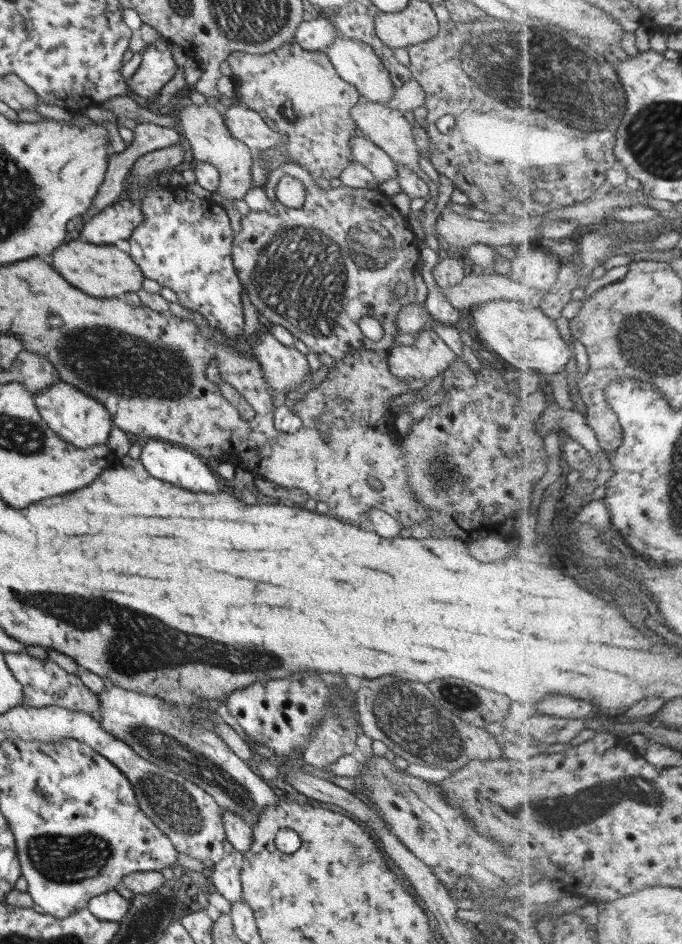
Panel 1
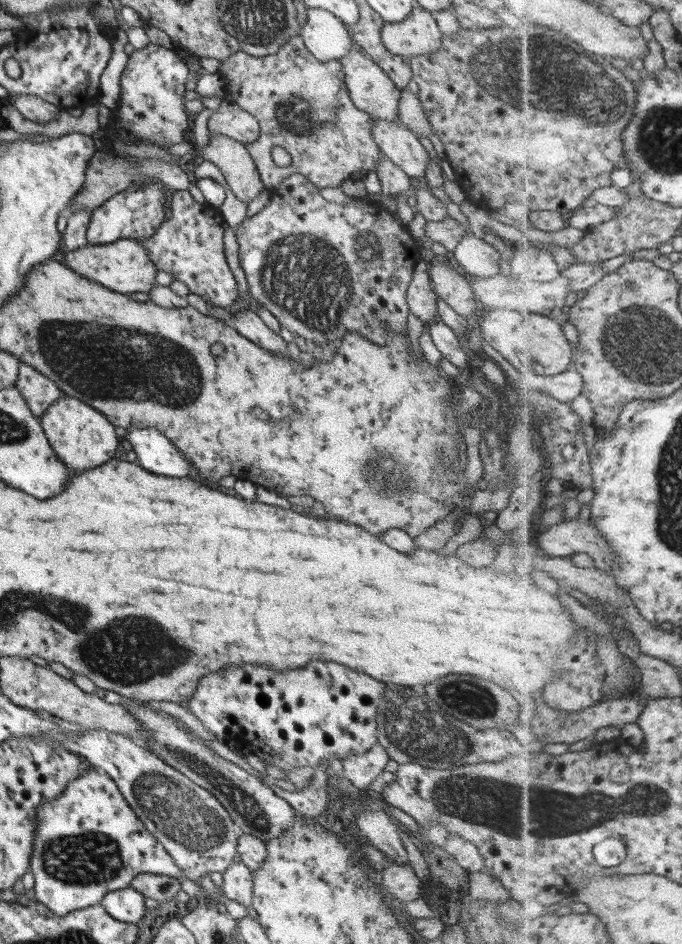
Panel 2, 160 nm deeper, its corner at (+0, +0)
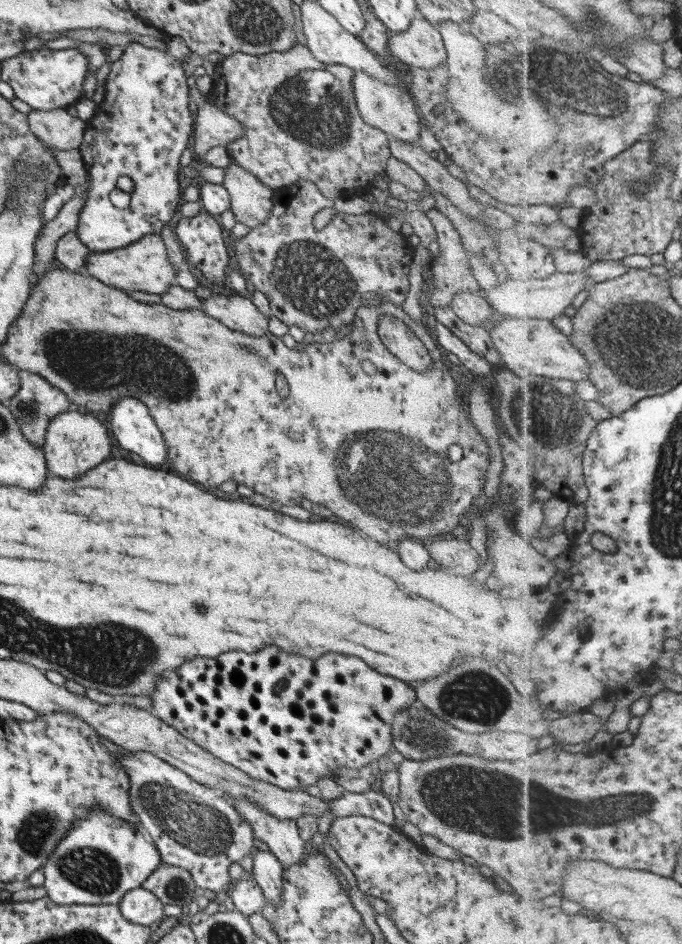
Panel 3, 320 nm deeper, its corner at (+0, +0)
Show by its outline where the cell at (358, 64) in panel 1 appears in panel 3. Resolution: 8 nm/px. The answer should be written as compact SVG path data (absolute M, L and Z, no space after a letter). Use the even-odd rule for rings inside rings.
M355 70L353 73L352 89L356 109L365 124L377 128L388 137L396 138L401 142L417 142L422 124L421 118L415 113L411 98L405 89L375 80L370 74L360 70Z

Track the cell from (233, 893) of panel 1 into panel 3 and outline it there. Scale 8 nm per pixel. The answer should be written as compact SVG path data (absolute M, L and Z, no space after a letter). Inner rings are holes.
M245 875L235 879L225 895L231 898L233 908L245 917L261 913L266 902L259 885Z

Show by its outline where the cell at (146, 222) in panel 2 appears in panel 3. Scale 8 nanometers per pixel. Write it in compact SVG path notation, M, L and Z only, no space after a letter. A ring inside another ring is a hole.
M128 43L122 49L120 57L110 64L109 72L104 81L104 91L102 95L102 101L95 106L94 115L87 120L86 127L83 133L83 144L77 149L79 155L82 157L83 167L85 167L85 173L89 177L89 188L87 188L87 196L85 196L85 202L81 205L78 212L77 226L74 229L76 238L79 239L81 244L84 244L90 252L105 252L109 250L120 249L141 237L146 235L159 235L161 228L171 220L173 214L175 214L175 208L179 204L179 188L178 188L178 164L181 153L187 142L189 142L189 134L192 129L193 114L187 111L188 93L189 88L185 84L185 75L183 69L180 67L179 61L169 55L167 51L161 51L155 48L148 47L147 45L141 45L140 43ZM121 176L131 178L133 181L133 190L129 193L129 204L127 208L116 208L109 202L108 195L112 190L116 188L117 179Z

